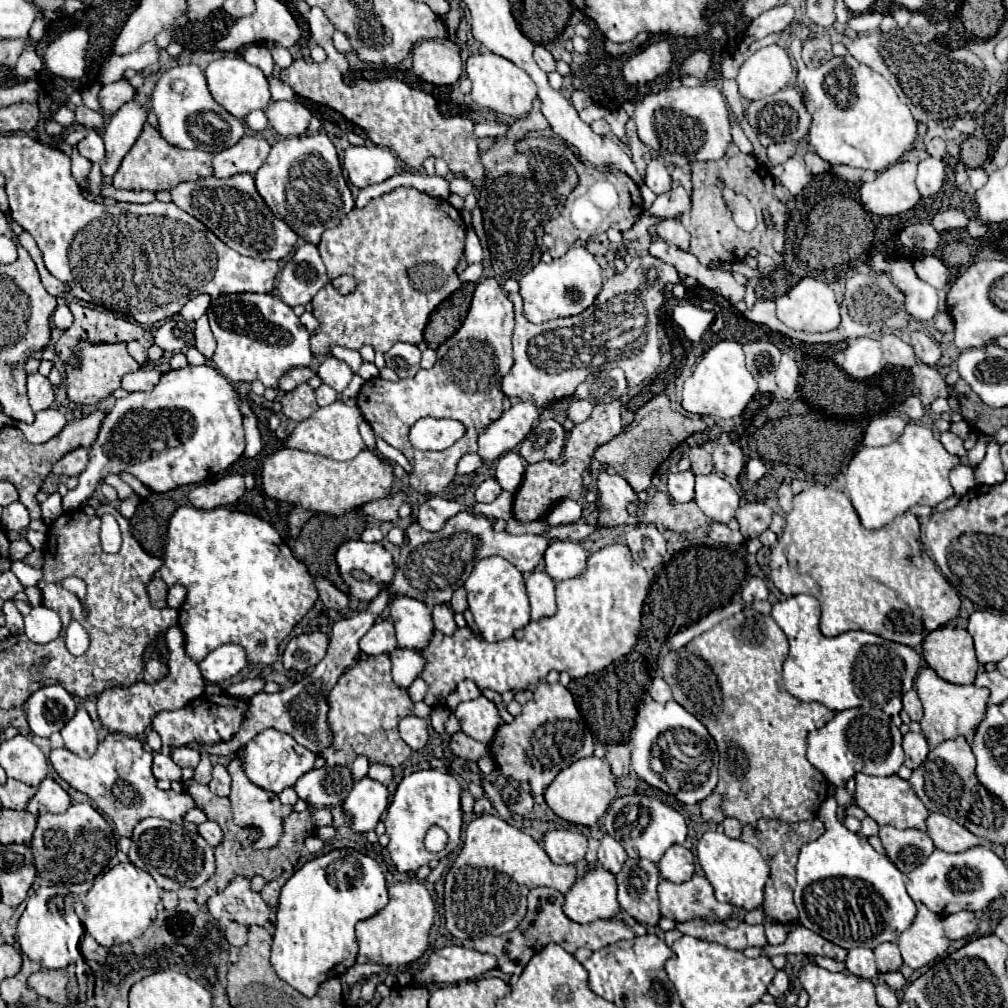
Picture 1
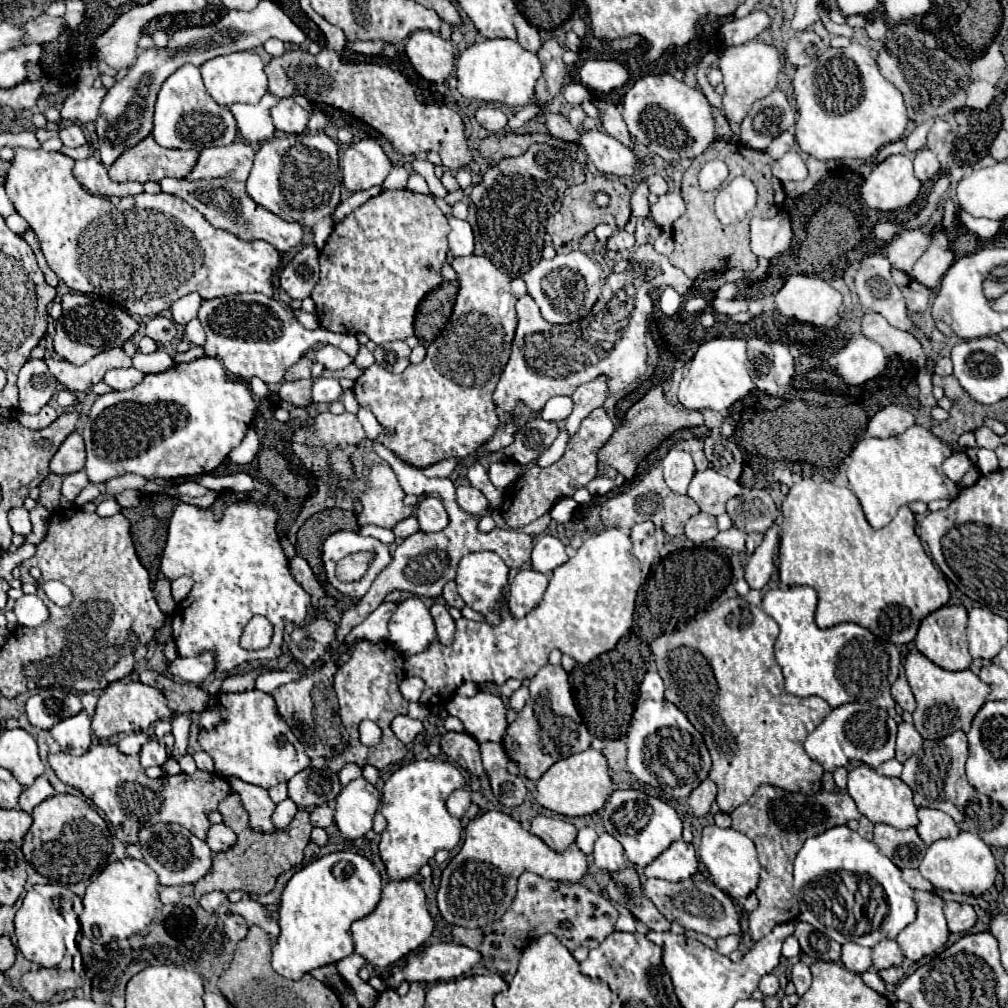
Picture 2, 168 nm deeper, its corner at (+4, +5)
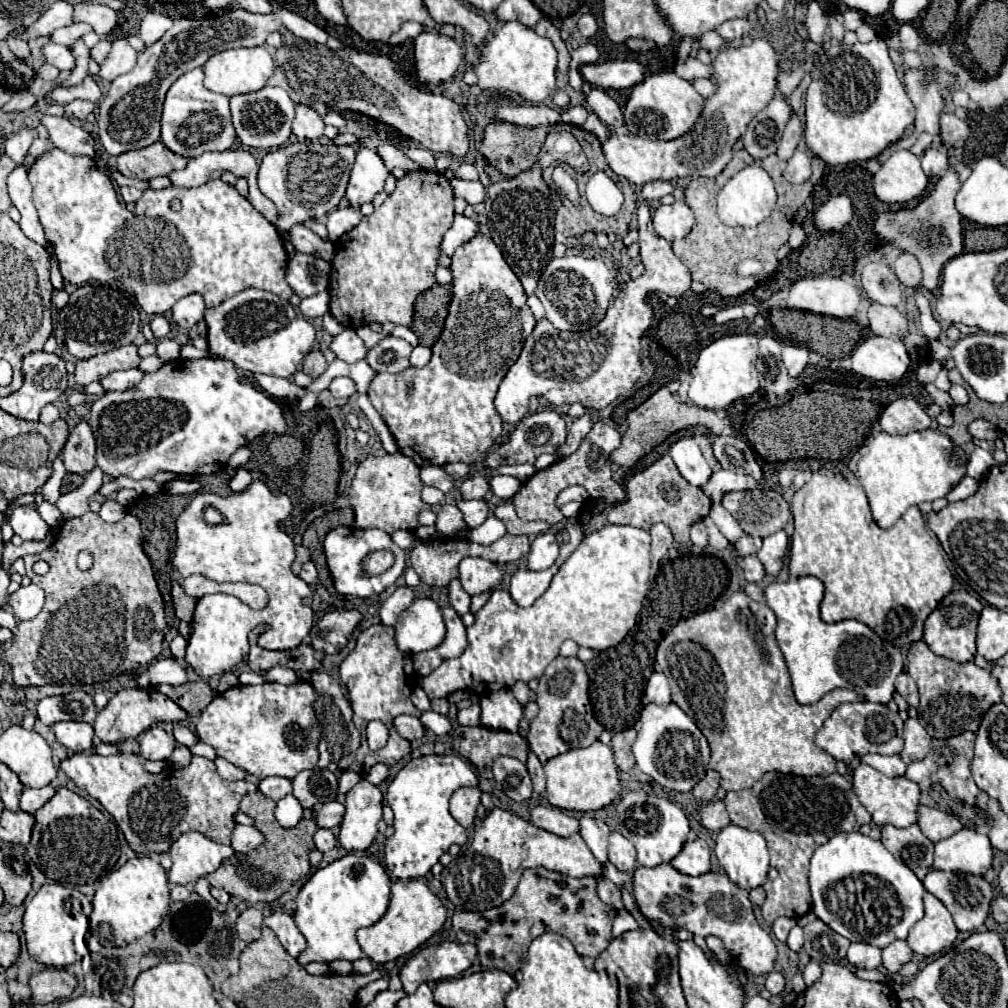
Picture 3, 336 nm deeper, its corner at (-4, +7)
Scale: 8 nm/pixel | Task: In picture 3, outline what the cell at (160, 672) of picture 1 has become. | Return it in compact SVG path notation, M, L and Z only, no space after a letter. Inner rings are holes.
M186 682L180 686L162 684L156 688L162 694L166 694L172 702L178 702L178 706L182 706L192 716L198 716L216 694L216 692L212 692L212 688L206 682Z

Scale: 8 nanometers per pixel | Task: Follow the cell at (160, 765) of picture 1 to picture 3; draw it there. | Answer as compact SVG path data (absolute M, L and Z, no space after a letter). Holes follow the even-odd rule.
M158 726L146 730L140 742L140 754L146 760L168 760L174 748L176 748L174 738Z

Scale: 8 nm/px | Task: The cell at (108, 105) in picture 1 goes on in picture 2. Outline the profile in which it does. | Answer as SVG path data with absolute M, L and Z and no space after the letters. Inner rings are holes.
M92 86L78 88L62 104L62 110L60 110L62 118L64 120L70 120L70 122L78 120L80 124L86 124L90 120L96 120L98 106L100 106L104 94L106 94L106 88L102 88L102 90L94 90Z

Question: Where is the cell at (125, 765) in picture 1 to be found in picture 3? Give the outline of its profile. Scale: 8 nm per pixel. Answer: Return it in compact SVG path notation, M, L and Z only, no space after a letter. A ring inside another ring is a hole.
M80 752L64 758L60 768L78 788L86 790L114 816L134 852L168 852L172 842L188 830L198 830L218 844L230 844L240 798L256 792L256 784L246 780L228 782L216 772L212 760L202 760L200 756L194 756L184 770L170 768L162 774L146 772L144 762L146 760L134 752L122 752L118 756Z

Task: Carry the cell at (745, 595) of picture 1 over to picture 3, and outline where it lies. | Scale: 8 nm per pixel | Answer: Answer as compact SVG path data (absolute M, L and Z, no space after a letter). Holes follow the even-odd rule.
M784 530L766 536L764 546L758 552L760 562L764 564L764 570L768 576L778 576L782 566L784 566L784 554L788 550L788 536Z

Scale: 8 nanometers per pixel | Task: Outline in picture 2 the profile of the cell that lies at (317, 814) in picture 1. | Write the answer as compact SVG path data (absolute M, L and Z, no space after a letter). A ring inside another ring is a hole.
M322 804L322 806L316 806L310 814L310 820L312 820L312 826L318 826L318 828L328 828L332 822L334 822L334 812L328 804Z

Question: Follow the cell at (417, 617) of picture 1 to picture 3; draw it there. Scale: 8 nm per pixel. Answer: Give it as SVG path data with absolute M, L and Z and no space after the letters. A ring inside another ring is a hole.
M430 598L414 600L394 626L396 646L406 654L434 650L446 636L446 626L438 604Z

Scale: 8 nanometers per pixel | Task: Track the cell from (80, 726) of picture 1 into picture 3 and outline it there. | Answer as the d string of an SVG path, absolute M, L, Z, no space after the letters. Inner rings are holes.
M58 722L52 726L52 730L56 734L56 740L64 744L72 754L92 748L94 728L88 722Z

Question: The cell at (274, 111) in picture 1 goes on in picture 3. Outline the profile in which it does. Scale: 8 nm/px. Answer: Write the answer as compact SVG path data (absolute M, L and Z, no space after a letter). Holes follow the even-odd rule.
M296 104L296 116L292 122L292 132L300 138L300 140L318 140L322 136L324 130L324 122L320 118L320 114L304 104Z

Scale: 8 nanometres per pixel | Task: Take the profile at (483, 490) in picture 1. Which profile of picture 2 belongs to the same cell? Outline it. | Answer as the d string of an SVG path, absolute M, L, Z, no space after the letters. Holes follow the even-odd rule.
M458 486L456 502L466 514L472 514L472 516L478 516L480 512L484 512L488 508L482 492L478 492L478 488L472 488L472 486Z

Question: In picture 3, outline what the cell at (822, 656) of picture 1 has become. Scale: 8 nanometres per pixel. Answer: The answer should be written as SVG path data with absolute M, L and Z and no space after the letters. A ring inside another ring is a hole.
M802 576L788 582L772 582L764 590L766 604L778 618L776 640L786 658L792 688L800 704L814 704L826 692L846 688L858 692L864 700L888 704L894 694L894 680L902 672L902 654L890 642L884 642L874 630L858 620L826 624L820 618L824 586L814 576Z

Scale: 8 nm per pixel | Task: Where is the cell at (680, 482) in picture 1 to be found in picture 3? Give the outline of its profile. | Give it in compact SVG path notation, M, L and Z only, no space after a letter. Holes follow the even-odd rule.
M684 438L684 440L678 440L676 444L672 444L670 456L672 456L678 472L682 474L682 478L686 478L692 486L706 484L706 480L712 474L708 462L704 460L694 438Z

